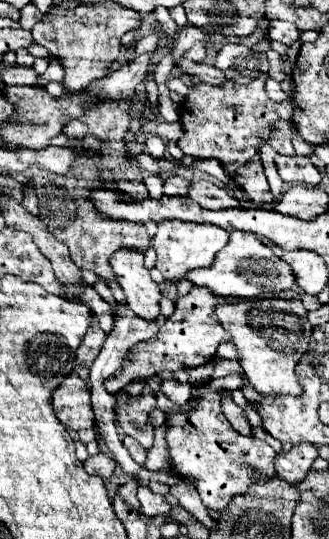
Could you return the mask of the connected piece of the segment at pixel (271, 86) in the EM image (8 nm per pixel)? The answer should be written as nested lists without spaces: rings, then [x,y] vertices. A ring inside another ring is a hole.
[[[268,77],[265,89],[268,97],[275,102],[280,102],[288,98],[288,95],[281,89],[280,83],[272,77]]]

